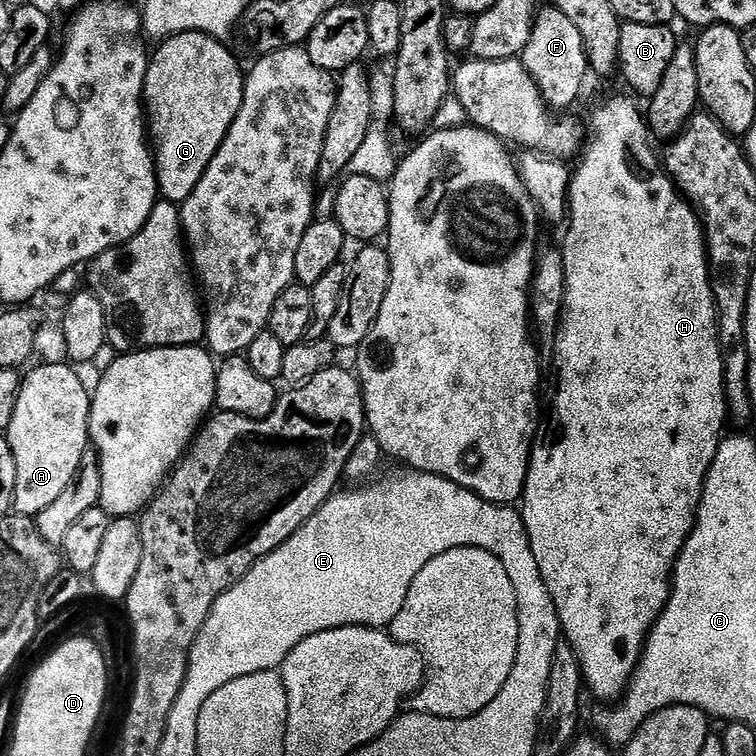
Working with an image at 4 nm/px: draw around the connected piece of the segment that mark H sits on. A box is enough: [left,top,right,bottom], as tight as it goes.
[522,96,729,702]

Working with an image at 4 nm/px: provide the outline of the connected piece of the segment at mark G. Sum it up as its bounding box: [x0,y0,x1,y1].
[144,32,245,206]

